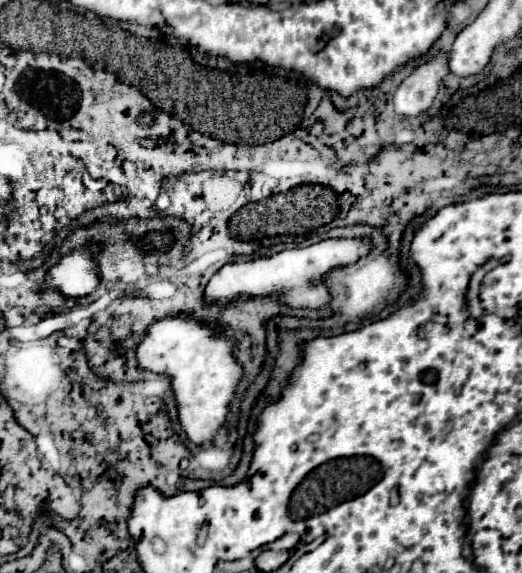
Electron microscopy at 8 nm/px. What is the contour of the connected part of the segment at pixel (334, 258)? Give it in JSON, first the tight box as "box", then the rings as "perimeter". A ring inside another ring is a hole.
{"box":[204,240,370,308],"perimeter":[[[322,240],[320,244],[308,246],[308,248],[294,248],[284,250],[270,258],[260,258],[252,262],[238,262],[238,264],[226,264],[222,270],[218,270],[204,292],[204,298],[208,302],[218,300],[222,304],[228,304],[232,300],[238,300],[240,296],[270,296],[270,294],[282,294],[284,300],[290,306],[300,308],[320,308],[328,302],[328,290],[324,286],[324,276],[328,270],[354,264],[358,258],[366,256],[370,252],[370,246],[356,240]]]}

